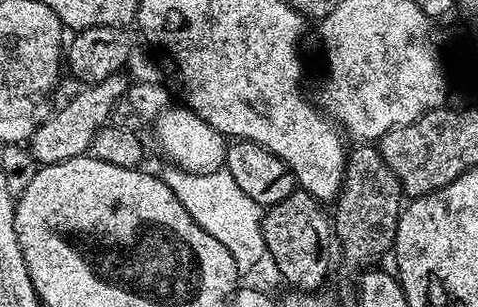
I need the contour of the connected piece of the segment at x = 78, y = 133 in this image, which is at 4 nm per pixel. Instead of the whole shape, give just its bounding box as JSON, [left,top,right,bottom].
[28,71,132,165]

